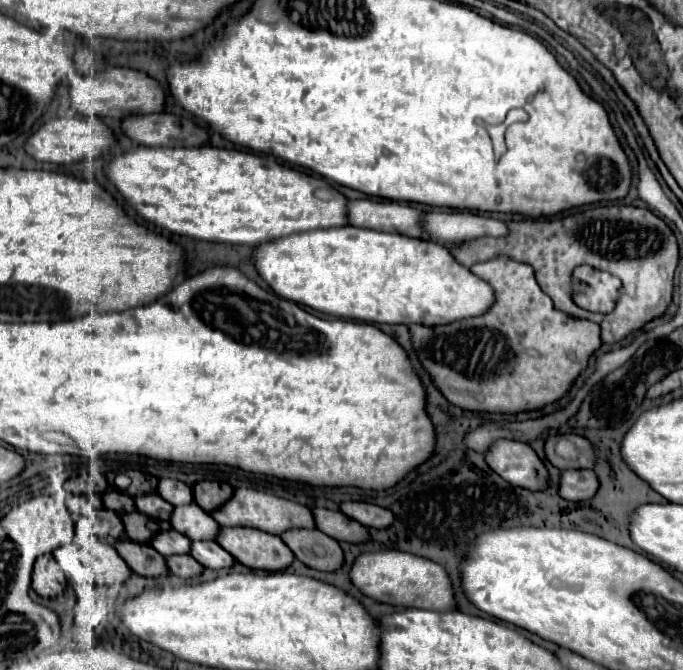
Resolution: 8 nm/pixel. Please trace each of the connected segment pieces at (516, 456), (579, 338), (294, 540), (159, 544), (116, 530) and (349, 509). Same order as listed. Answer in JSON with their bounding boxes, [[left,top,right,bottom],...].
[[486,440,548,490],[410,258,602,414],[282,528,344,572],[150,530,190,556],[94,508,124,540],[340,502,394,528]]

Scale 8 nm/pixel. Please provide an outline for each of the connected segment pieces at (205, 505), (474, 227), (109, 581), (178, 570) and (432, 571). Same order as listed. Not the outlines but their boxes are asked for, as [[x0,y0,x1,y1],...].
[[194,480,232,514],[424,212,508,242],[92,542,132,586],[166,556,204,580],[350,550,456,612]]

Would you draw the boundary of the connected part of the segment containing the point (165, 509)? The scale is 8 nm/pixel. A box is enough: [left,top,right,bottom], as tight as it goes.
[134,494,172,520]

